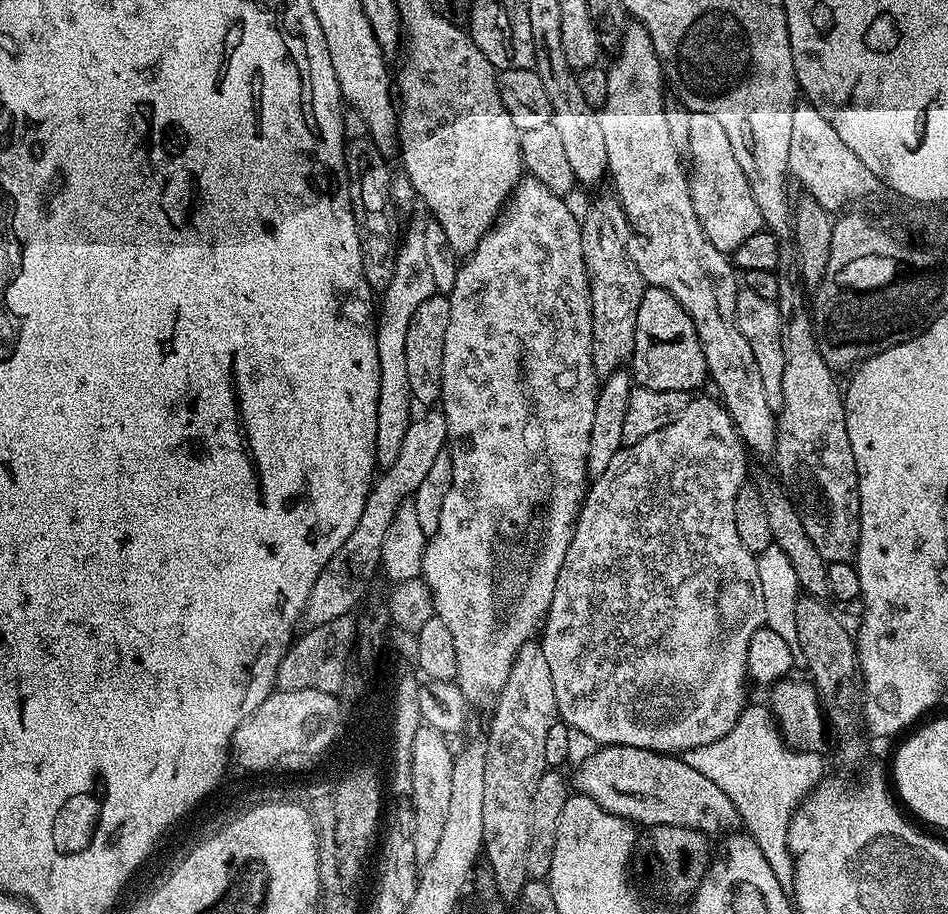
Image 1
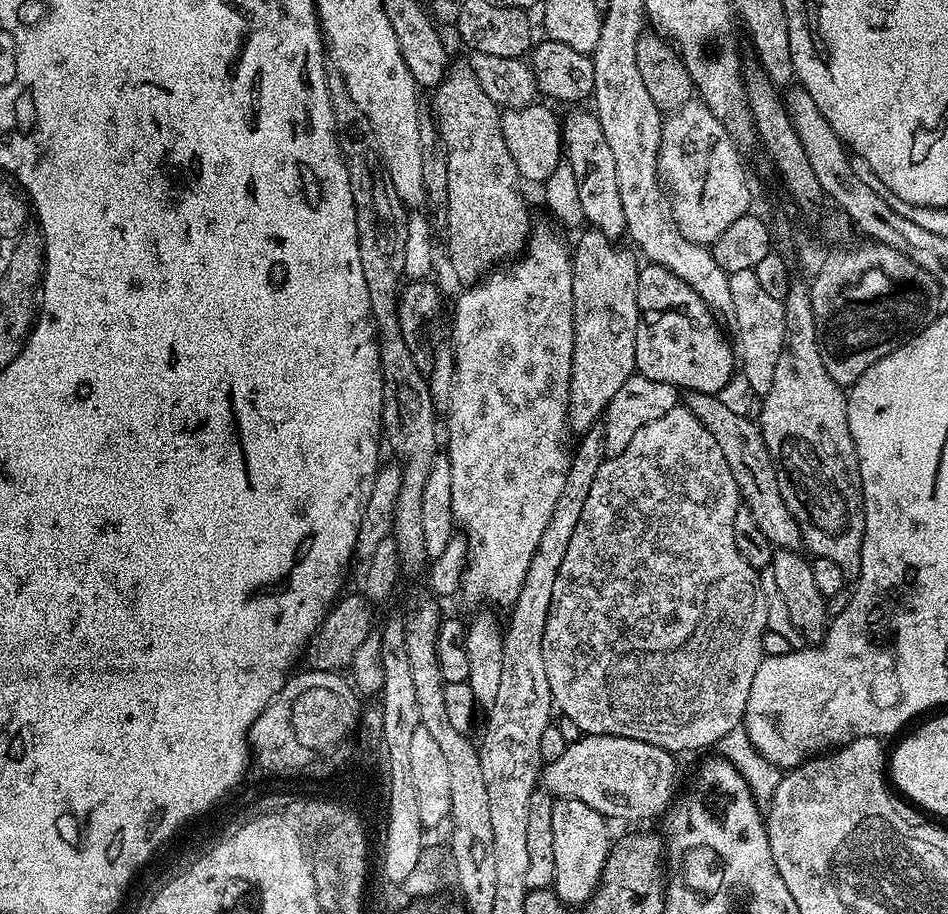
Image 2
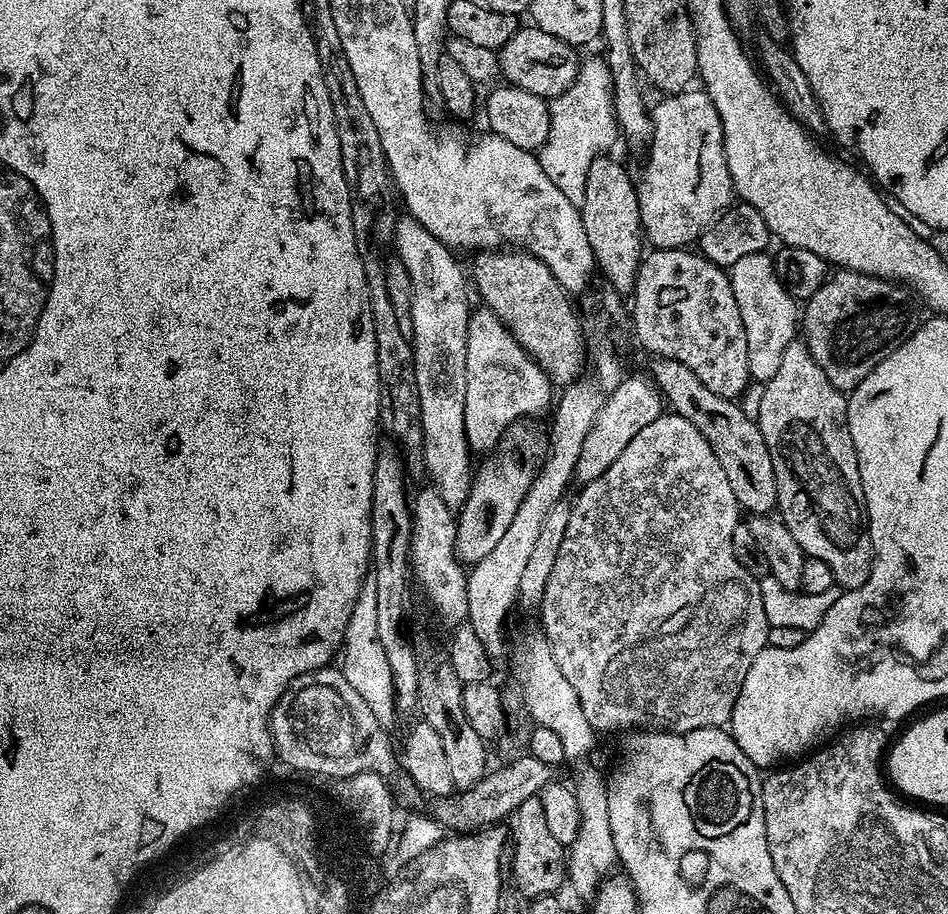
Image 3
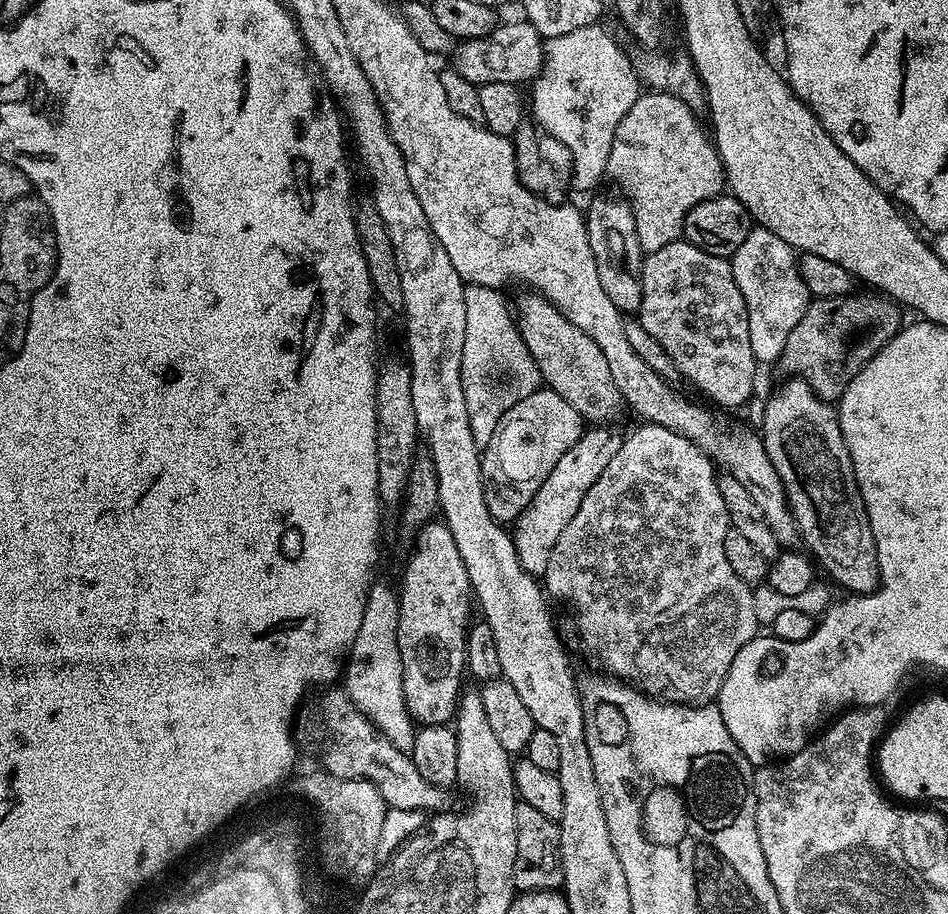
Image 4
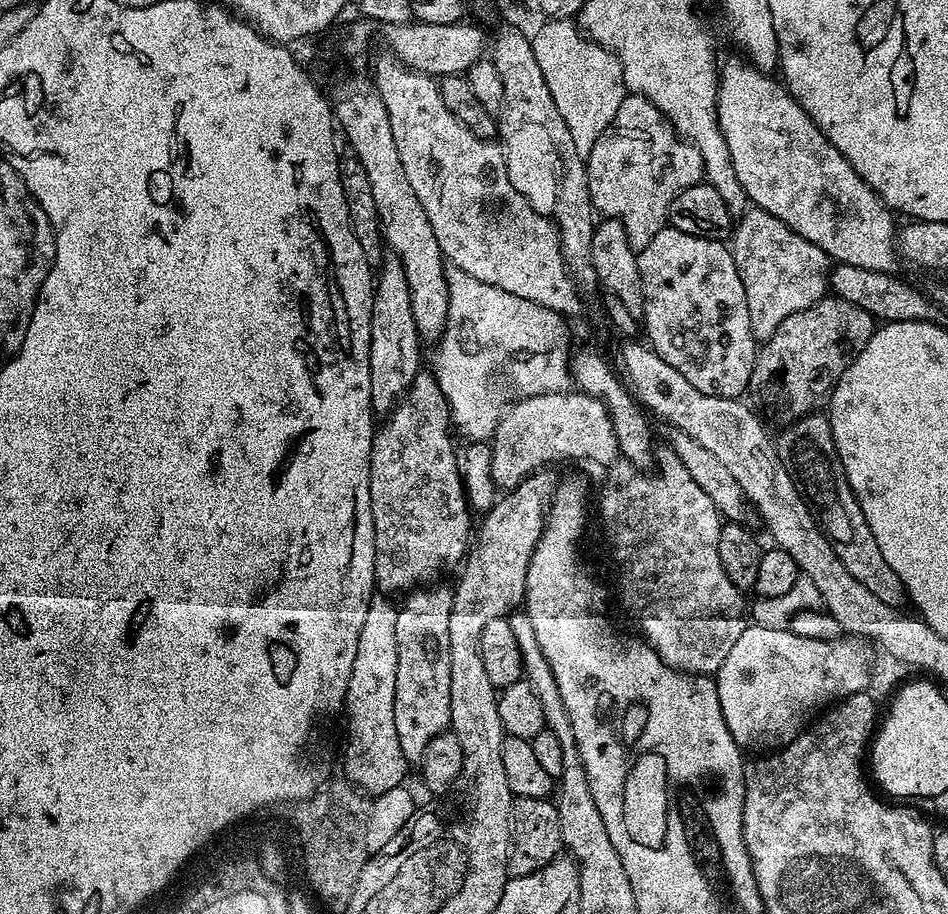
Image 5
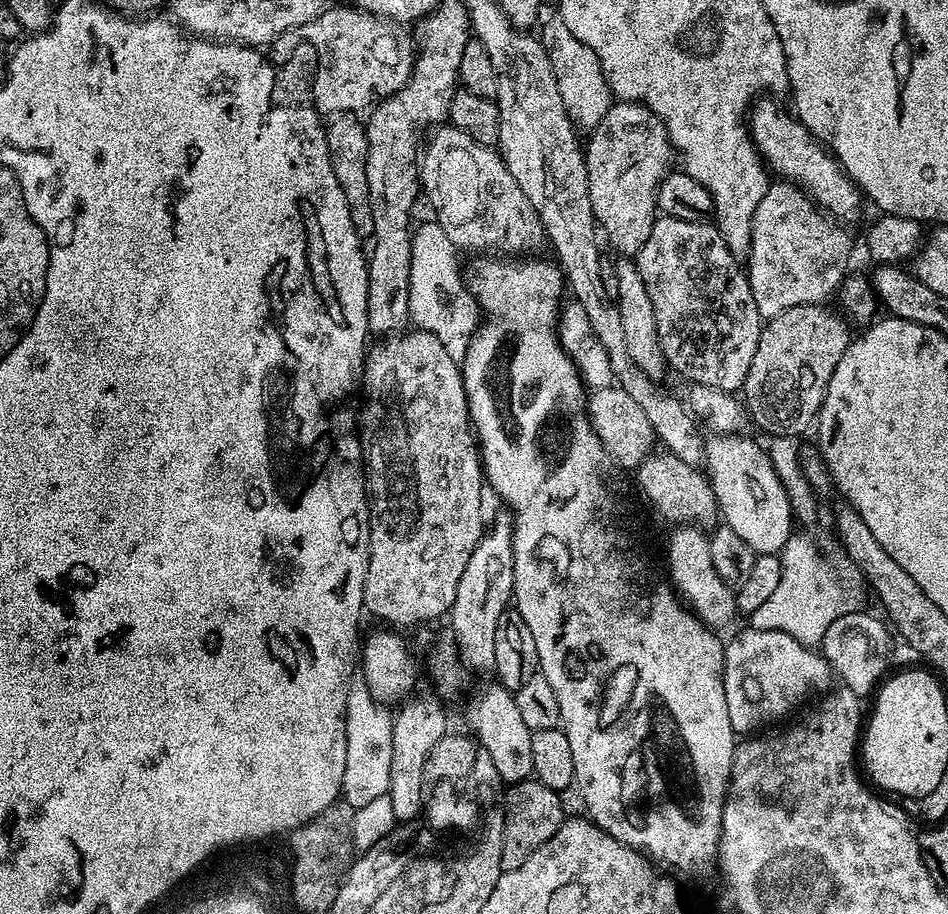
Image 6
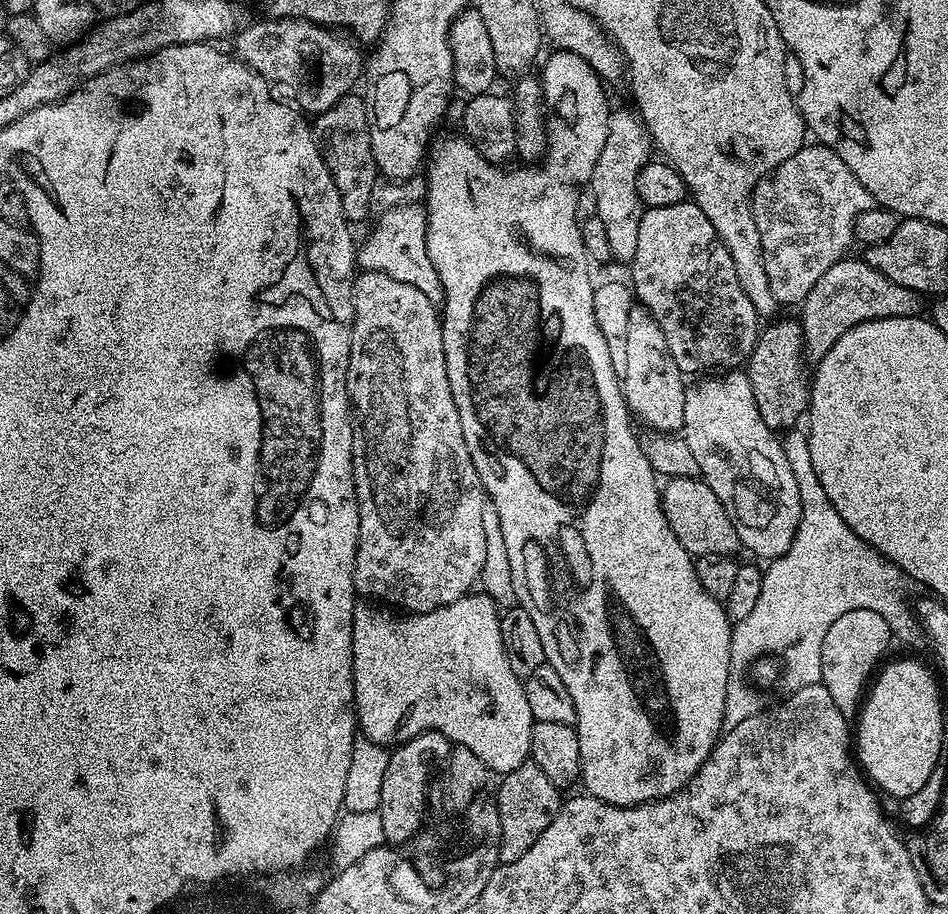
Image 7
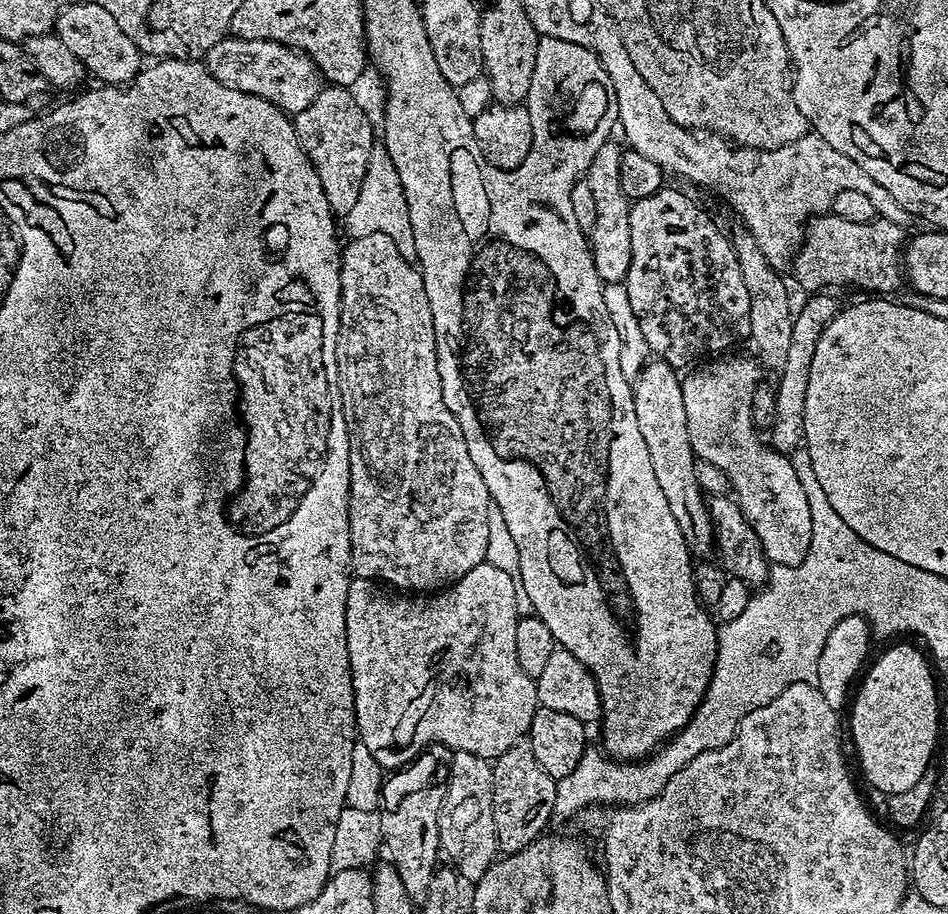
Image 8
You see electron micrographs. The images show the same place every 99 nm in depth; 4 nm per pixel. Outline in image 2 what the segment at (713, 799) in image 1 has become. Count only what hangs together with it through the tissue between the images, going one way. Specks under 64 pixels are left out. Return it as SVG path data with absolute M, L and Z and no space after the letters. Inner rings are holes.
M584 734L568 744L554 762L541 767L538 784L554 798L586 802L590 810L598 810L612 822L652 820L663 817L677 799L676 760L662 746L638 742L638 738Z

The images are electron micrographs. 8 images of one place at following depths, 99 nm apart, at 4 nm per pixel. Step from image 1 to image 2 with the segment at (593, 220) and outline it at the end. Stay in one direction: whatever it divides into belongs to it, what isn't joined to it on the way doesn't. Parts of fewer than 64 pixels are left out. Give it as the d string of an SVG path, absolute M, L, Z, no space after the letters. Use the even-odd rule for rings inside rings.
M589 227L588 232L581 231L580 237L576 240L576 248L571 249L572 253L572 301L574 302L574 354L572 355L572 373L570 374L570 394L568 395L568 419L567 427L576 431L576 434L583 434L597 427L598 421L603 417L608 403L618 394L622 382L629 380L636 372L636 335L640 329L640 311L638 310L638 278L640 277L641 265L636 264L637 257L619 248L613 237L602 234L597 228Z

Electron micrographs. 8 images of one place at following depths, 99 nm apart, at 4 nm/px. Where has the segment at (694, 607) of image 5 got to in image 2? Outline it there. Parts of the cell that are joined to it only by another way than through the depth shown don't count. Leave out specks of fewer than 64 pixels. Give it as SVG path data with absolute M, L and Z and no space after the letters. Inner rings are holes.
M682 404L636 430L630 446L622 454L609 457L606 465L595 475L594 485L585 501L586 507L582 509L582 518L578 518L578 526L574 526L570 550L566 550L558 578L554 578L554 598L550 598L546 634L542 634L542 663L546 665L546 682L550 682L552 703L559 715L574 722L581 733L638 738L638 742L650 742L670 753L681 754L696 752L699 748L715 749L730 730L743 725L746 698L750 698L754 674L758 674L758 666L766 655L764 633L768 631L768 607L766 594L760 585L760 572L746 562L735 545L734 518L741 504L734 475L714 435Z

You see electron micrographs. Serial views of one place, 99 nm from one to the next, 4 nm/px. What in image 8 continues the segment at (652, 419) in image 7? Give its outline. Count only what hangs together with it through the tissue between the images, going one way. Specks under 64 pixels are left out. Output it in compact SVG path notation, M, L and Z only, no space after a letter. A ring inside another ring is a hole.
M659 358L649 359L640 375L635 377L632 397L642 438L646 438L646 450L650 450L650 466L654 466L655 477L665 494L664 500L670 505L670 514L674 514L674 522L678 522L689 549L697 557L707 557L704 555L714 548L713 521L709 501L695 476L698 460L690 446L686 402L682 402L682 380L677 369Z

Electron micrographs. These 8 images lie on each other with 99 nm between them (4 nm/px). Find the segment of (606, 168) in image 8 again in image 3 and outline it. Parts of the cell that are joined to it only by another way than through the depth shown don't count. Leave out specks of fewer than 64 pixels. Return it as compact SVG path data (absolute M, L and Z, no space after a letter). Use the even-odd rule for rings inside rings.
M685 90L665 95L650 108L652 130L648 148L648 161L644 164L644 177L639 177L640 227L647 243L653 249L688 248L699 241L702 233L712 224L721 212L734 203L734 189L730 170L726 166L724 135L718 110L710 102L708 93L703 90Z

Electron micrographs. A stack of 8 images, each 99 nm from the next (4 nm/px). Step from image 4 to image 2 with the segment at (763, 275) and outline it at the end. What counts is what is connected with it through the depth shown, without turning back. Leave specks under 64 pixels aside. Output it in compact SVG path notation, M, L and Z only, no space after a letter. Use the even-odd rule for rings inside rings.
M738 270L728 277L730 282L731 319L736 319L738 340L738 368L744 371L744 380L757 397L764 397L774 382L774 369L778 366L778 354L782 354L782 342L786 334L786 318L781 300L773 298L758 282L755 270Z

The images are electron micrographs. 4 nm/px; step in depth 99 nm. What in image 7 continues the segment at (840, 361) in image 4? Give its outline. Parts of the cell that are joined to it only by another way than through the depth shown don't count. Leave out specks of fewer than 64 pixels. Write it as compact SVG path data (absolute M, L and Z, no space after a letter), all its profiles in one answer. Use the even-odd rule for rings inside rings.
M776 318L771 321L772 324L768 329L759 333L754 350L749 354L746 361L746 371L750 378L750 386L754 390L754 402L758 402L758 414L762 414L762 418L773 430L779 429L779 424L783 420L796 420L805 415L808 410L808 398L810 395L810 380L804 376L805 365L802 363L804 355L804 335L800 329L799 319L780 320Z

